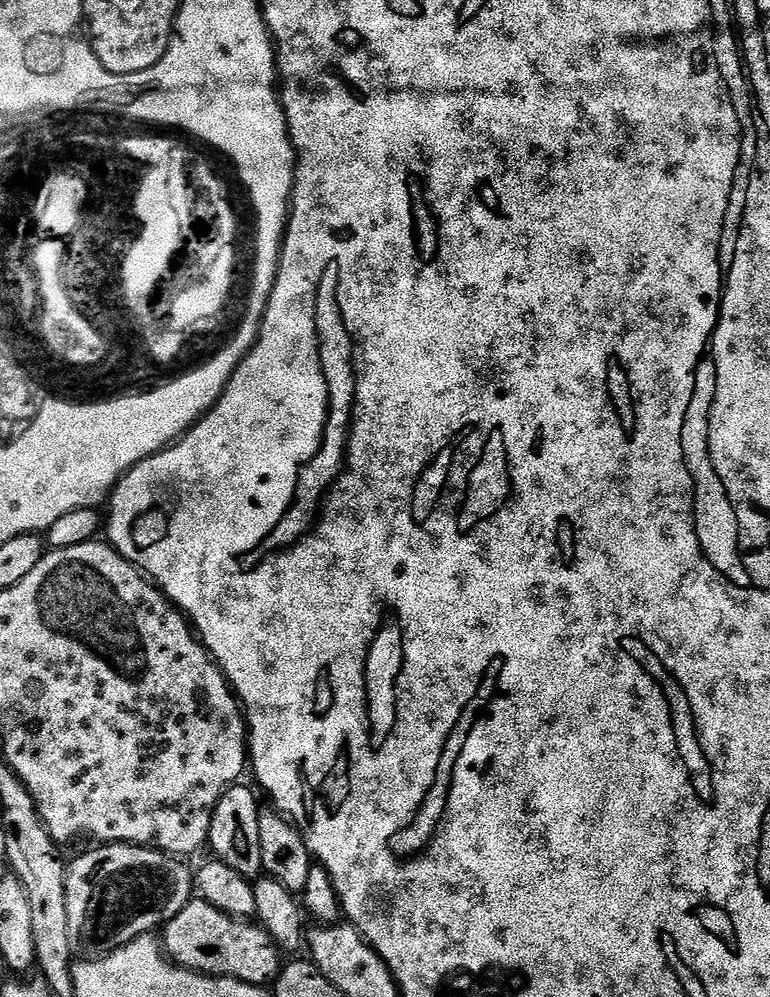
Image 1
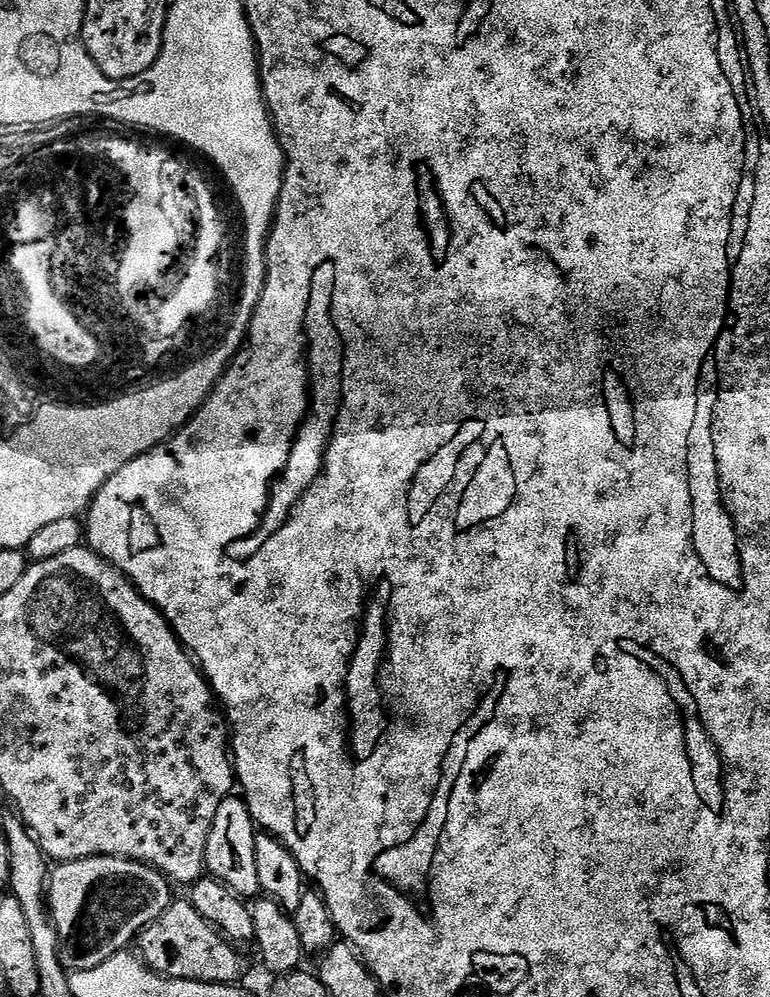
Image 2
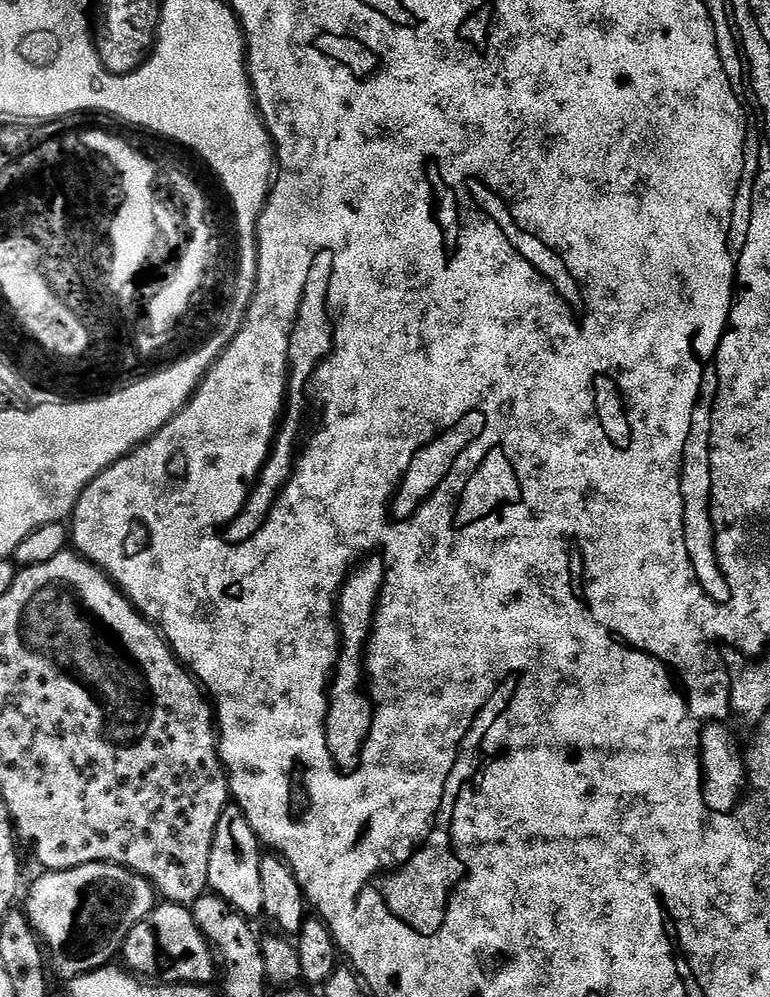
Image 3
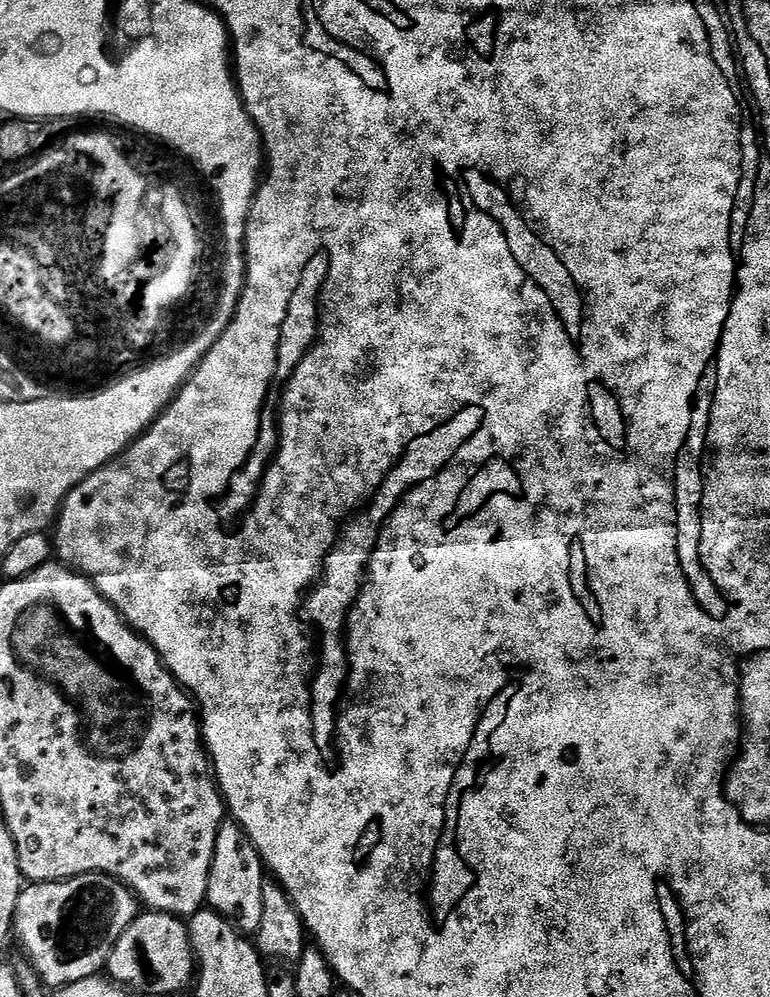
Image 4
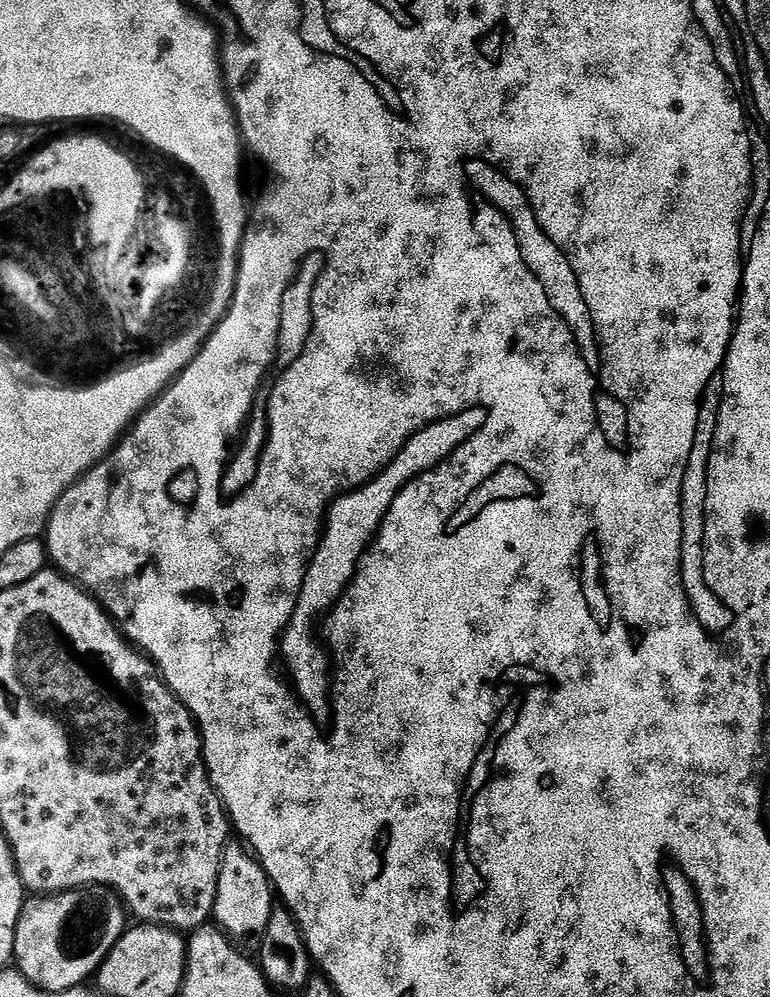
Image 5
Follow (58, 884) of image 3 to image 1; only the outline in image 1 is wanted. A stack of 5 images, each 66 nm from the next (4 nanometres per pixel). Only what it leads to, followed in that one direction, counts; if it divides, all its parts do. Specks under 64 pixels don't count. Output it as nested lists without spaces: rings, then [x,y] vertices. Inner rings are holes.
[[[101,843],[92,847],[96,848],[82,853],[66,868],[70,938],[84,954],[107,954],[139,936],[149,935],[193,899],[194,872],[183,859],[140,844]]]

